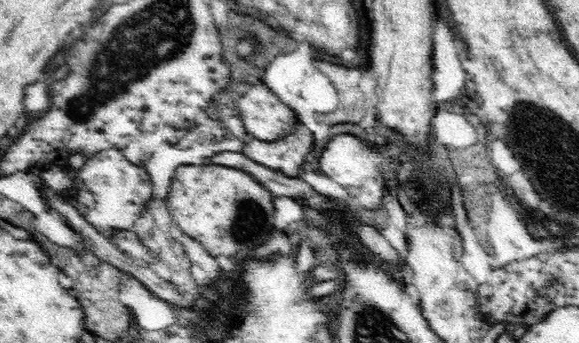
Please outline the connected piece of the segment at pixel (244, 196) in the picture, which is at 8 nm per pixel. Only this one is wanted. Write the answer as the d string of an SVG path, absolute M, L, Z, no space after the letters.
M205 162L203 165L180 165L170 183L170 191L166 197L166 207L182 232L194 237L206 251L212 255L260 255L260 249L268 245L270 233L274 233L272 213L274 207L270 203L270 193L254 181L248 173L223 165Z

